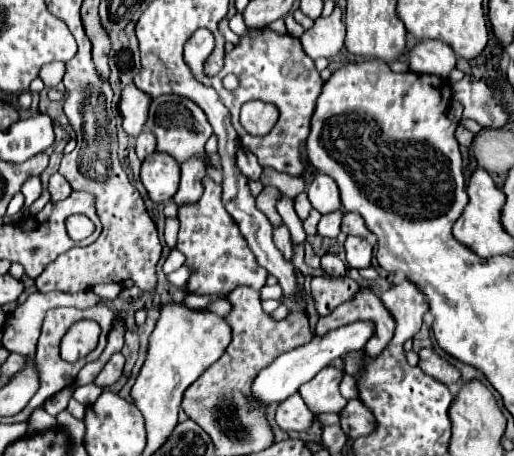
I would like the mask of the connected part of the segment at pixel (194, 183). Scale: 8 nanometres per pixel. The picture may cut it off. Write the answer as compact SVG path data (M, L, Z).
M187 159L185 163L181 163L181 185L173 197L175 203L177 205L195 203L203 193L201 185L203 177L205 177L205 159Z

